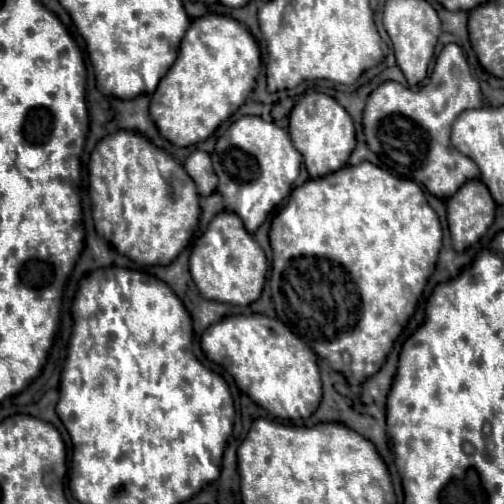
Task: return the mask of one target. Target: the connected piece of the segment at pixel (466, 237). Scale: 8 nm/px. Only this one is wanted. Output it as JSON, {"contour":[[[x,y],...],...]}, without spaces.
{"contour":[[[468,180],[454,196],[446,200],[452,246],[464,252],[478,242],[494,220],[494,200],[482,180]]]}

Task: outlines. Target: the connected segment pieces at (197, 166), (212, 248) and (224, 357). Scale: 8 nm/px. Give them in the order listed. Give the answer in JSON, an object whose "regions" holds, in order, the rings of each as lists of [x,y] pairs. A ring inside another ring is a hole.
{"regions":[[[[194,150],[186,162],[184,162],[184,168],[188,172],[188,176],[196,182],[198,186],[198,192],[202,196],[208,196],[216,190],[216,184],[218,184],[218,178],[214,176],[214,168],[210,164],[210,154],[204,152],[204,150]]],[[[220,212],[210,224],[208,230],[198,238],[190,254],[190,274],[200,294],[210,300],[228,302],[246,306],[260,298],[266,282],[266,256],[256,244],[254,236],[246,232],[242,220],[234,212]],[[224,236],[224,242],[222,242]]],[[[266,314],[226,316],[204,330],[202,352],[208,360],[226,368],[238,388],[276,418],[308,418],[320,404],[322,382],[316,364],[318,356],[276,318]]]]}

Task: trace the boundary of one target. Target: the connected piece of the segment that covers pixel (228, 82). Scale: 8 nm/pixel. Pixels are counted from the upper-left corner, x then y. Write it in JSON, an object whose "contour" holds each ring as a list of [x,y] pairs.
{"contour":[[[220,14],[192,20],[174,66],[160,80],[152,96],[150,116],[160,134],[176,146],[190,146],[212,136],[246,102],[261,66],[258,44],[238,20]]]}

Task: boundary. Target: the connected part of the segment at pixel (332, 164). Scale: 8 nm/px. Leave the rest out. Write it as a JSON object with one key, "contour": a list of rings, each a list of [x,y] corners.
{"contour":[[[312,92],[304,96],[290,112],[290,124],[288,124],[290,138],[294,140],[294,146],[304,156],[306,170],[312,178],[320,178],[326,174],[332,174],[348,164],[348,156],[354,150],[356,138],[354,138],[354,126],[348,112],[330,96],[322,92]]]}

